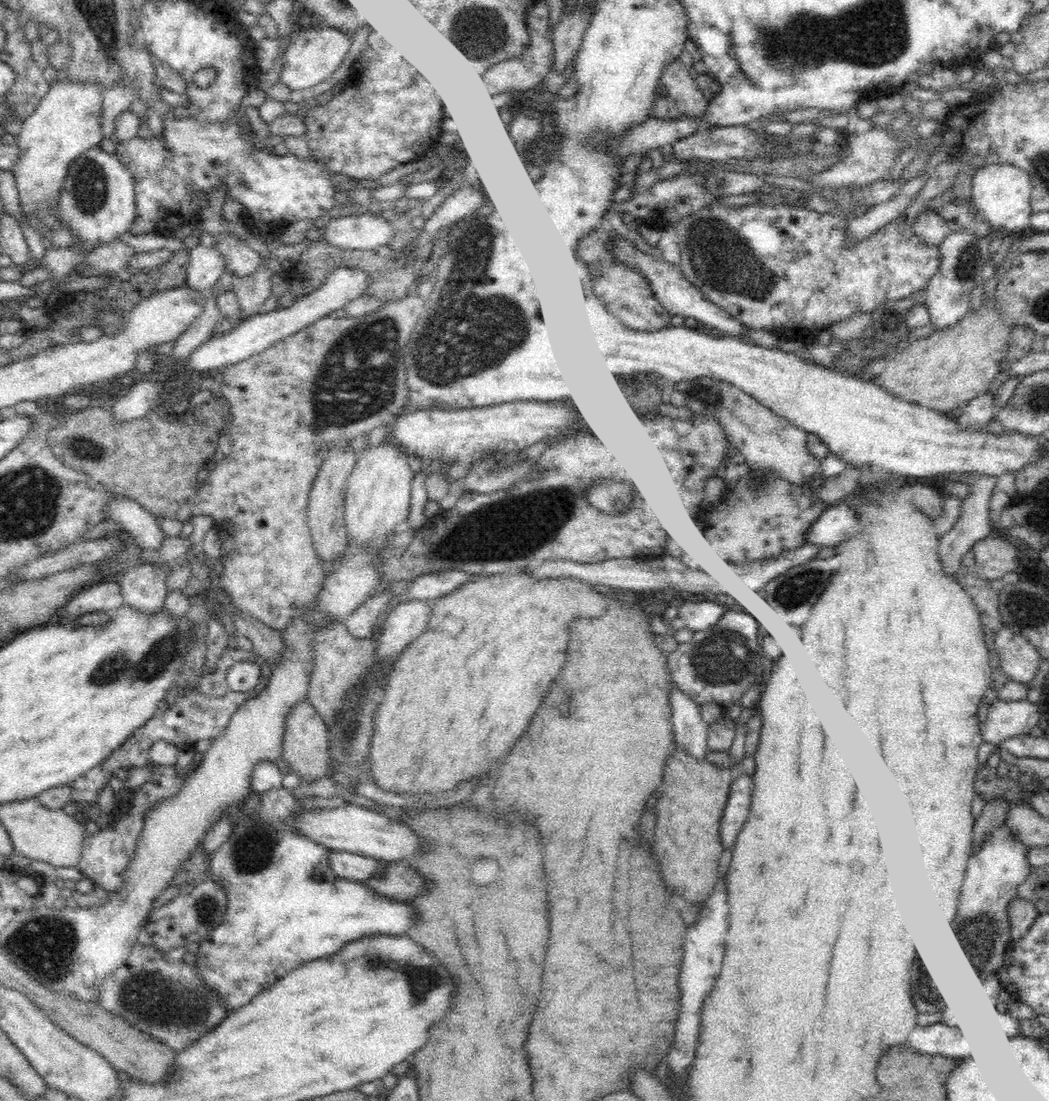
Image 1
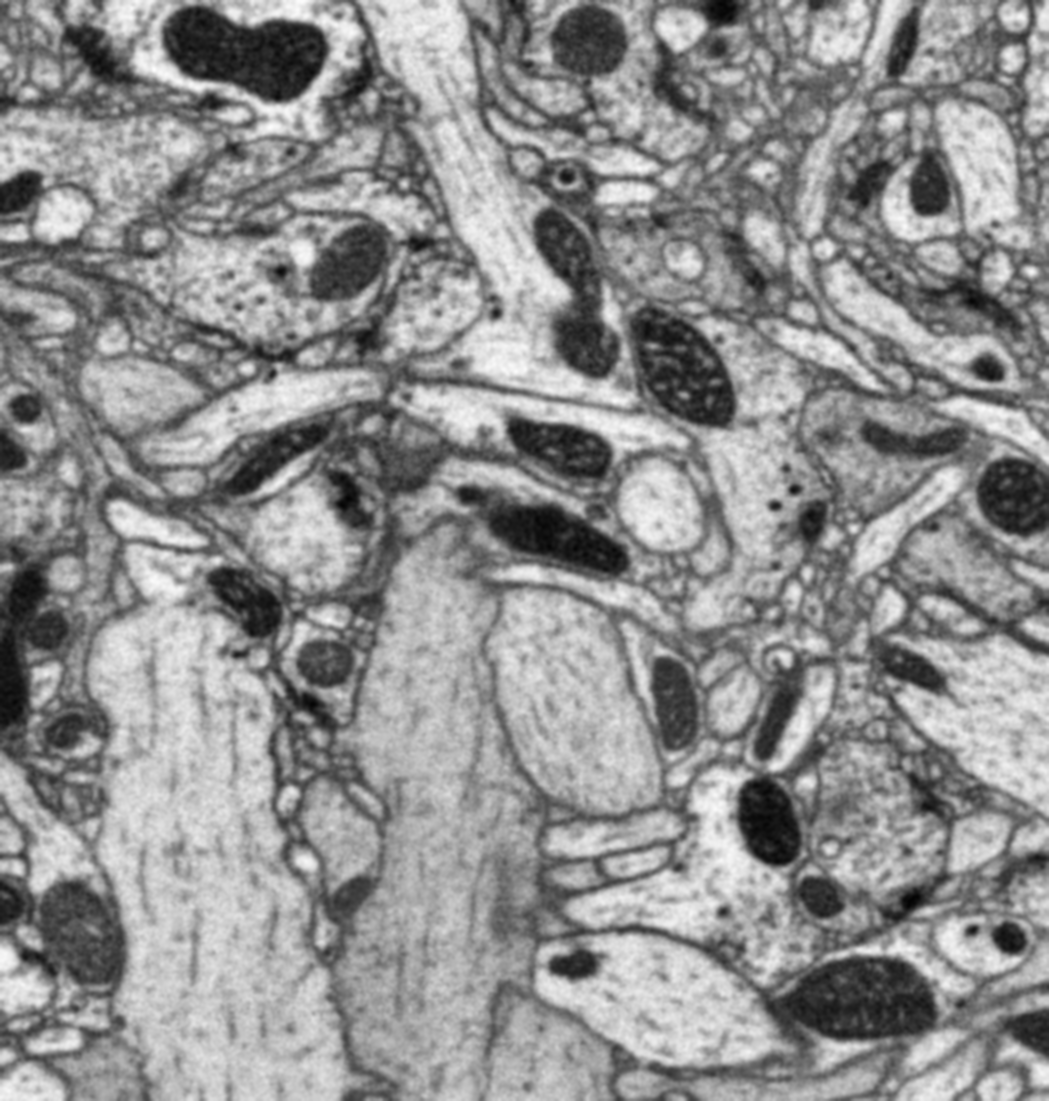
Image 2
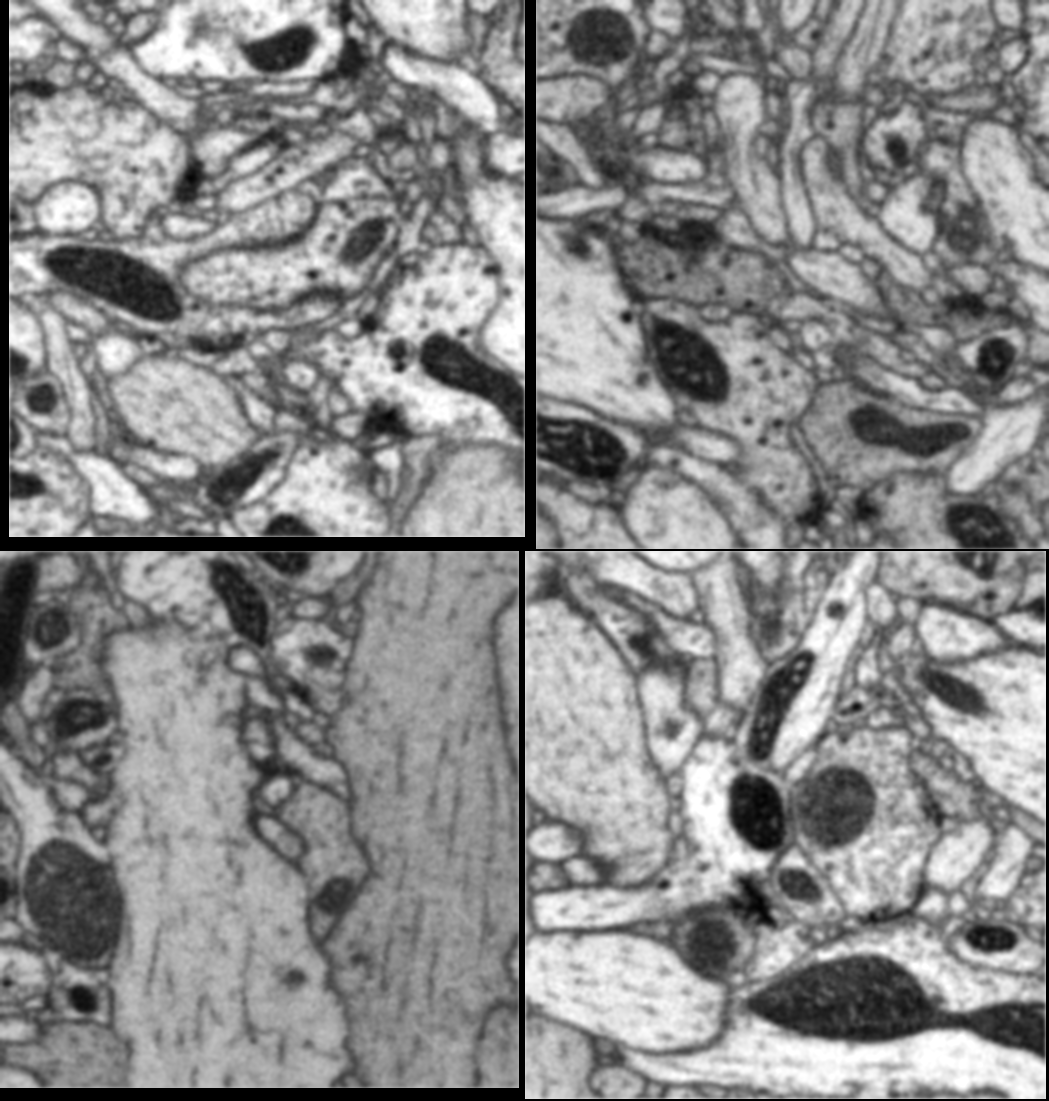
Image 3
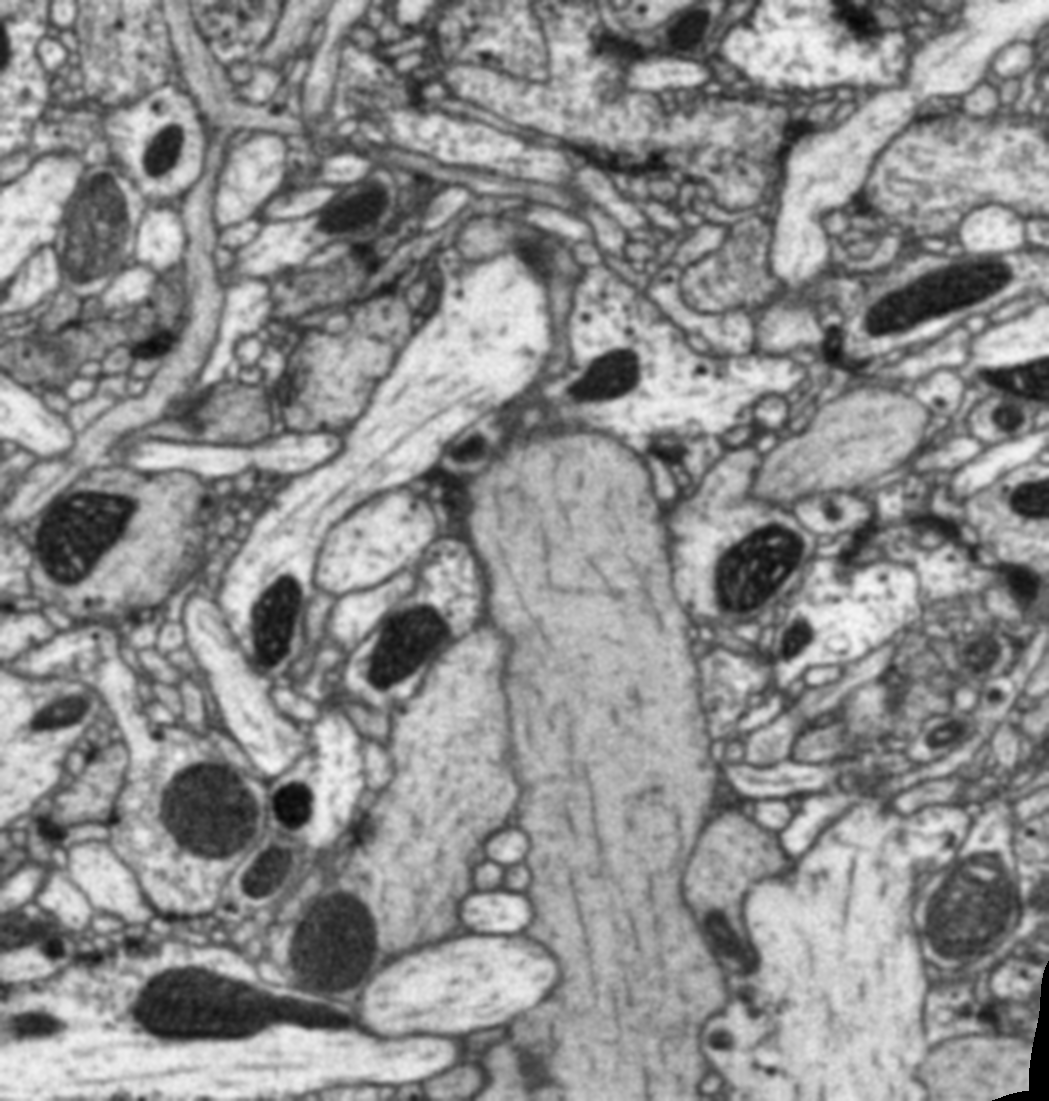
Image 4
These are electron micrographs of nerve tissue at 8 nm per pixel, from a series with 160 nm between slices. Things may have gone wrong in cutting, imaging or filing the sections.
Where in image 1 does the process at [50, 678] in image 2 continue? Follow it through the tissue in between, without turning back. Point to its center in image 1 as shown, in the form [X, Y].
[1018, 660]

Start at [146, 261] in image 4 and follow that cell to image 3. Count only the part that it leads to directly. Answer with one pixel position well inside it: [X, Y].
[909, 214]

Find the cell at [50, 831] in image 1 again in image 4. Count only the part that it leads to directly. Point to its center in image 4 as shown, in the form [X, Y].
[111, 888]

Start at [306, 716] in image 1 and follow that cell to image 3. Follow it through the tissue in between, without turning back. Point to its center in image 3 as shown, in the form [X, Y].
[740, 665]

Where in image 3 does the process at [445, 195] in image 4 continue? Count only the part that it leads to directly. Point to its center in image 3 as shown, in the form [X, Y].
[559, 137]

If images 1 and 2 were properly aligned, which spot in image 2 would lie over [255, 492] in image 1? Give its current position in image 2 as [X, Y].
[782, 485]

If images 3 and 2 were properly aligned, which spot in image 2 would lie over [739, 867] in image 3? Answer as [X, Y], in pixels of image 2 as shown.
[743, 870]

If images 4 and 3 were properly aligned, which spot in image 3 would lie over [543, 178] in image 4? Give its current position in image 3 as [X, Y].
[513, 164]

